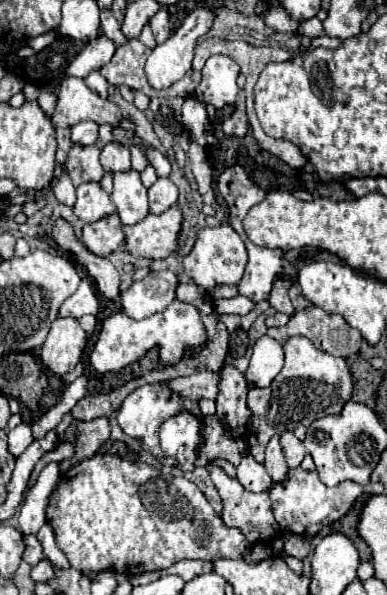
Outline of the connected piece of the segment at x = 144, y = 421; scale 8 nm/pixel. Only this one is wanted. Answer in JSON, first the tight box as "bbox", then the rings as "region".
{"bbox":[115,382,203,468],"region":[[[153,382],[153,384],[145,384],[145,386],[139,386],[137,390],[133,390],[133,392],[123,400],[123,404],[121,404],[119,412],[115,414],[115,418],[117,418],[117,422],[119,422],[119,426],[123,428],[125,434],[129,434],[129,436],[133,436],[133,438],[139,438],[145,450],[153,452],[159,462],[163,462],[165,466],[171,466],[171,468],[173,468],[173,466],[175,466],[175,458],[163,454],[163,450],[161,450],[161,446],[159,446],[159,430],[161,430],[161,426],[163,426],[163,422],[165,422],[167,418],[173,418],[175,414],[181,414],[181,412],[195,414],[197,418],[203,416],[197,402],[191,402],[189,398],[183,398],[181,394],[173,392],[167,382]]]}

